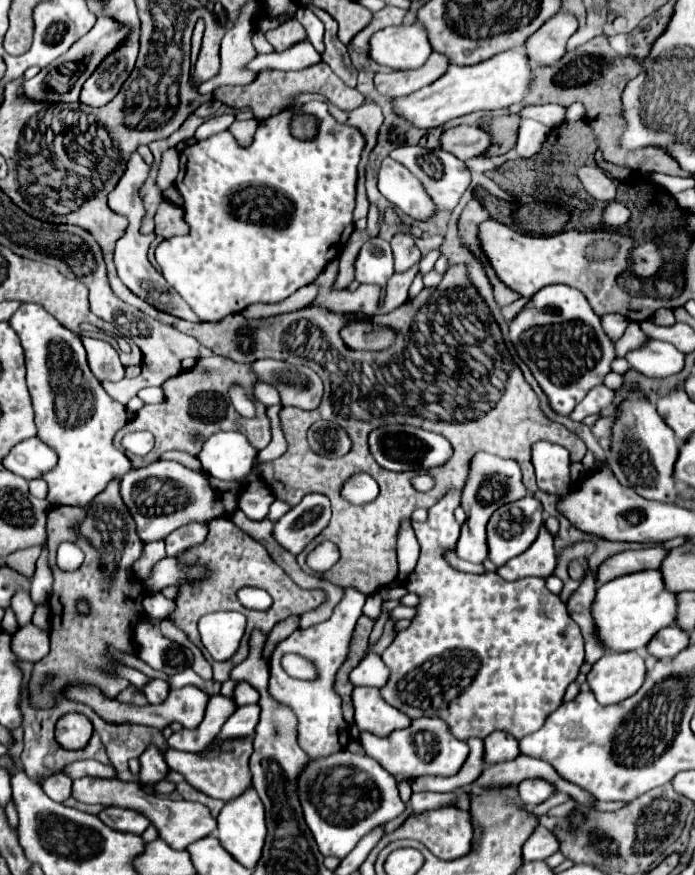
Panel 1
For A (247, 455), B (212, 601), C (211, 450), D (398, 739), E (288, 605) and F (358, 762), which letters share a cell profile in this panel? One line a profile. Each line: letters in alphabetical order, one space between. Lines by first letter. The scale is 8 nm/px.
A C
B E
D
F

